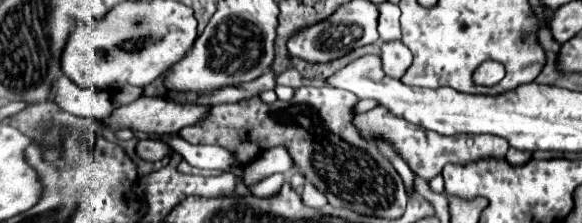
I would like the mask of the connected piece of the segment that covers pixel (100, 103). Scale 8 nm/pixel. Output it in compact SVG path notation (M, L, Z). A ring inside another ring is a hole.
M65 75L57 77L51 87L49 97L57 107L71 115L79 117L93 117L93 119L107 119L113 113L113 103L107 95L107 91L95 91L95 89L81 89Z

